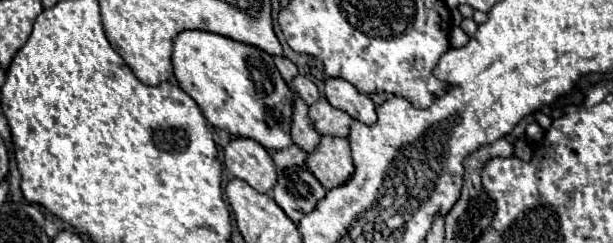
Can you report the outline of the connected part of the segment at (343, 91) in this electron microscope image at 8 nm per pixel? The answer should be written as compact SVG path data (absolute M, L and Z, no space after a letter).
M329 78L325 82L325 98L333 108L347 112L353 120L359 120L367 126L375 124L377 120L375 104L371 102L371 98L359 94L357 88L343 78Z

